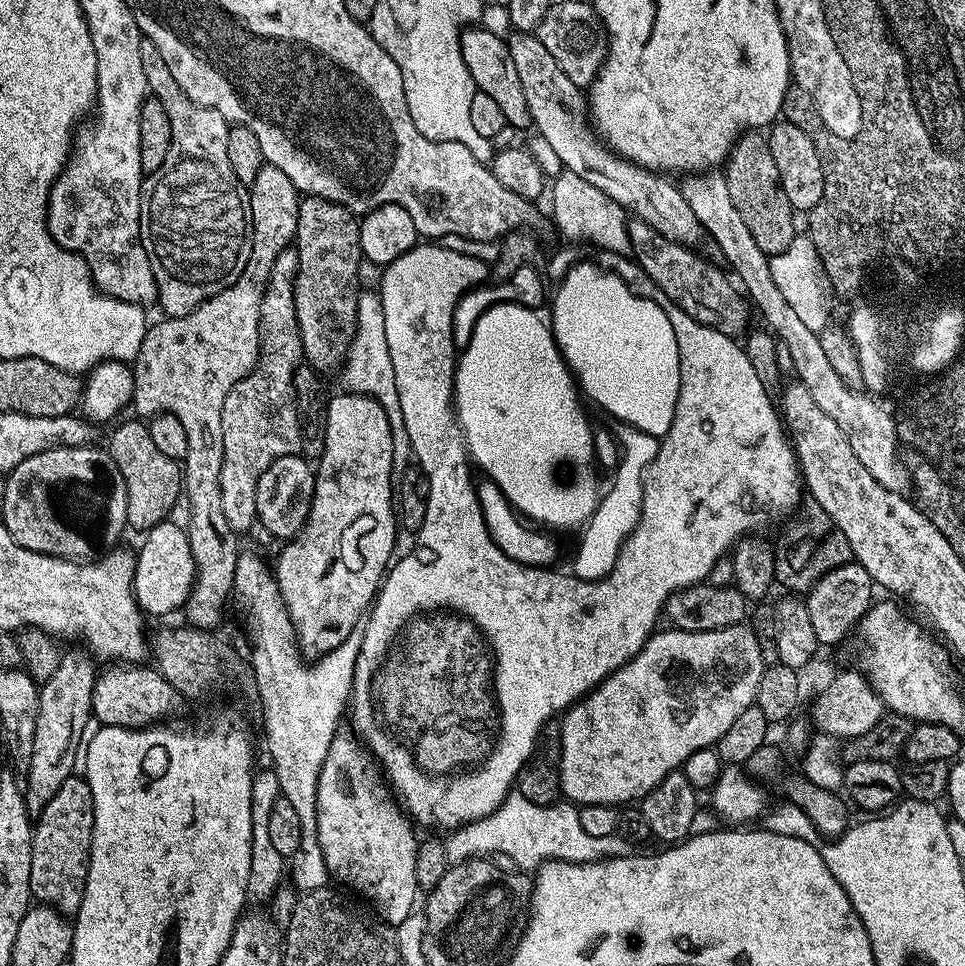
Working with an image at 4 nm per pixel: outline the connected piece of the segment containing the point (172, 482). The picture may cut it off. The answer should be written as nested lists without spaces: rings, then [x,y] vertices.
[[[131,419],[122,421],[113,430],[106,450],[110,458],[114,458],[114,466],[118,466],[122,482],[126,482],[127,527],[147,530],[169,519],[172,507],[182,496],[182,468],[177,461],[166,458],[166,454],[158,450],[150,439],[150,430],[143,419]]]

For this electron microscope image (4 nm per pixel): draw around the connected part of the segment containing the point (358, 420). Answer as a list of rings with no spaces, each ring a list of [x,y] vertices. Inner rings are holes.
[[[347,390],[341,393],[329,404],[327,401],[322,416],[324,453],[320,456],[320,468],[318,464],[315,469],[316,485],[312,495],[312,508],[304,522],[304,530],[281,547],[284,549],[276,564],[274,560],[278,590],[292,619],[299,647],[312,658],[319,658],[342,646],[342,642],[353,635],[356,623],[358,628],[362,617],[373,607],[376,594],[380,591],[393,559],[392,551],[396,548],[396,532],[398,533],[392,466],[394,442],[386,410],[382,410],[382,406],[372,396]]]

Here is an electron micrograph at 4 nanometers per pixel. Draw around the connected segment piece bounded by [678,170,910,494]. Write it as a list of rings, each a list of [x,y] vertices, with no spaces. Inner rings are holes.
[[[712,170],[707,174],[688,174],[681,180],[684,181],[679,181],[680,193],[686,198],[686,202],[690,202],[690,210],[694,210],[694,216],[703,225],[707,235],[709,237],[712,235],[713,240],[720,247],[725,260],[733,268],[731,268],[731,271],[734,273],[734,276],[734,271],[736,271],[737,277],[735,276],[735,279],[738,281],[739,287],[746,293],[747,299],[751,301],[755,309],[757,306],[760,310],[760,314],[765,320],[763,320],[763,323],[771,329],[776,339],[782,339],[787,343],[787,347],[791,351],[791,357],[794,358],[795,379],[799,383],[804,384],[806,390],[810,390],[810,395],[814,398],[814,402],[818,402],[821,410],[825,414],[830,414],[830,418],[834,418],[834,422],[838,422],[838,427],[842,429],[842,434],[846,434],[846,439],[850,441],[850,446],[854,449],[854,454],[859,461],[862,462],[862,466],[866,466],[866,470],[870,470],[870,474],[874,474],[874,478],[878,478],[878,482],[882,482],[882,486],[886,486],[886,490],[901,494],[907,493],[910,488],[910,481],[901,453],[899,451],[896,453],[898,441],[896,437],[896,420],[893,414],[891,416],[876,401],[879,399],[873,398],[867,391],[855,392],[850,390],[846,386],[846,382],[842,382],[842,378],[838,378],[838,373],[835,372],[834,366],[830,366],[830,358],[826,358],[826,353],[822,350],[822,342],[818,333],[810,330],[797,317],[797,313],[793,311],[793,307],[790,306],[789,302],[786,302],[785,297],[777,287],[777,283],[774,282],[773,275],[770,274],[769,257],[762,250],[762,246],[758,246],[758,242],[754,242],[754,234],[750,234],[746,221],[742,219],[742,214],[738,214],[738,206],[734,206],[734,198],[730,198],[730,190],[726,186],[726,178],[723,171]]]

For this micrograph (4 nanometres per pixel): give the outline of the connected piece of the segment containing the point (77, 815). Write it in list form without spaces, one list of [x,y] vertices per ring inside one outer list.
[[[73,774],[58,786],[58,794],[46,802],[46,806],[38,813],[38,823],[32,829],[32,857],[30,858],[30,890],[32,900],[57,908],[63,916],[75,917],[82,906],[82,898],[86,890],[86,878],[90,866],[90,850],[92,849],[92,827],[94,826],[94,798],[90,794],[90,786],[83,775]]]

